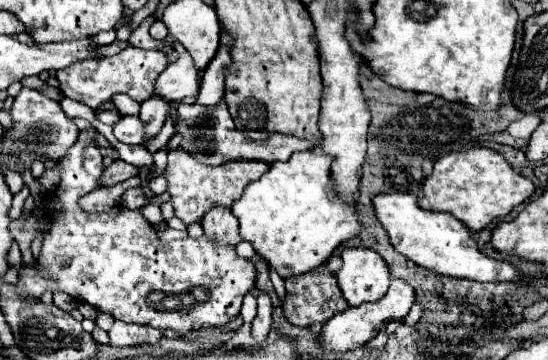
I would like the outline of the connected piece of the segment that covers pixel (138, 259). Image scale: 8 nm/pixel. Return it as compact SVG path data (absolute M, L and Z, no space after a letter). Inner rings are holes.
M94 129L80 131L76 145L60 161L62 179L46 203L52 223L50 229L44 233L38 269L20 269L18 291L34 299L40 299L44 291L64 291L76 301L84 301L96 305L100 311L112 313L116 319L144 323L158 329L174 329L176 335L184 335L186 331L198 327L226 325L240 313L244 295L254 287L256 269L252 261L238 257L234 247L224 247L224 243L212 243L212 239L204 239L204 235L198 239L186 237L164 243L160 241L156 227L142 215L140 209L132 211L118 205L112 207L108 213L86 213L80 207L80 197L98 189L102 185L100 177L104 173L102 155L92 141L94 135Z

